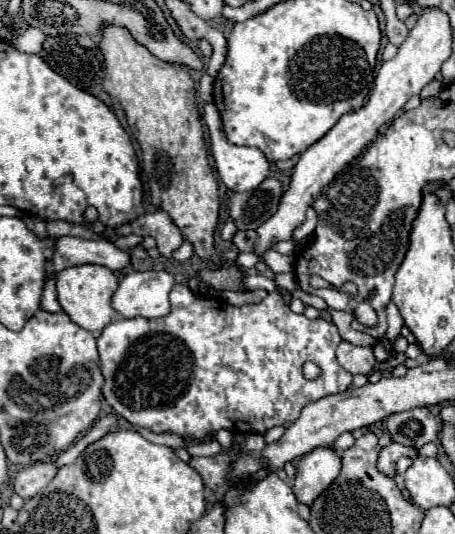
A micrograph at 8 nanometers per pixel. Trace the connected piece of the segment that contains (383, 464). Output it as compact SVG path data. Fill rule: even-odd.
M391 442L389 446L385 446L377 458L377 470L387 474L387 472L393 472L395 470L395 462L401 458L401 456L415 456L417 452L413 448L405 448L397 442Z

